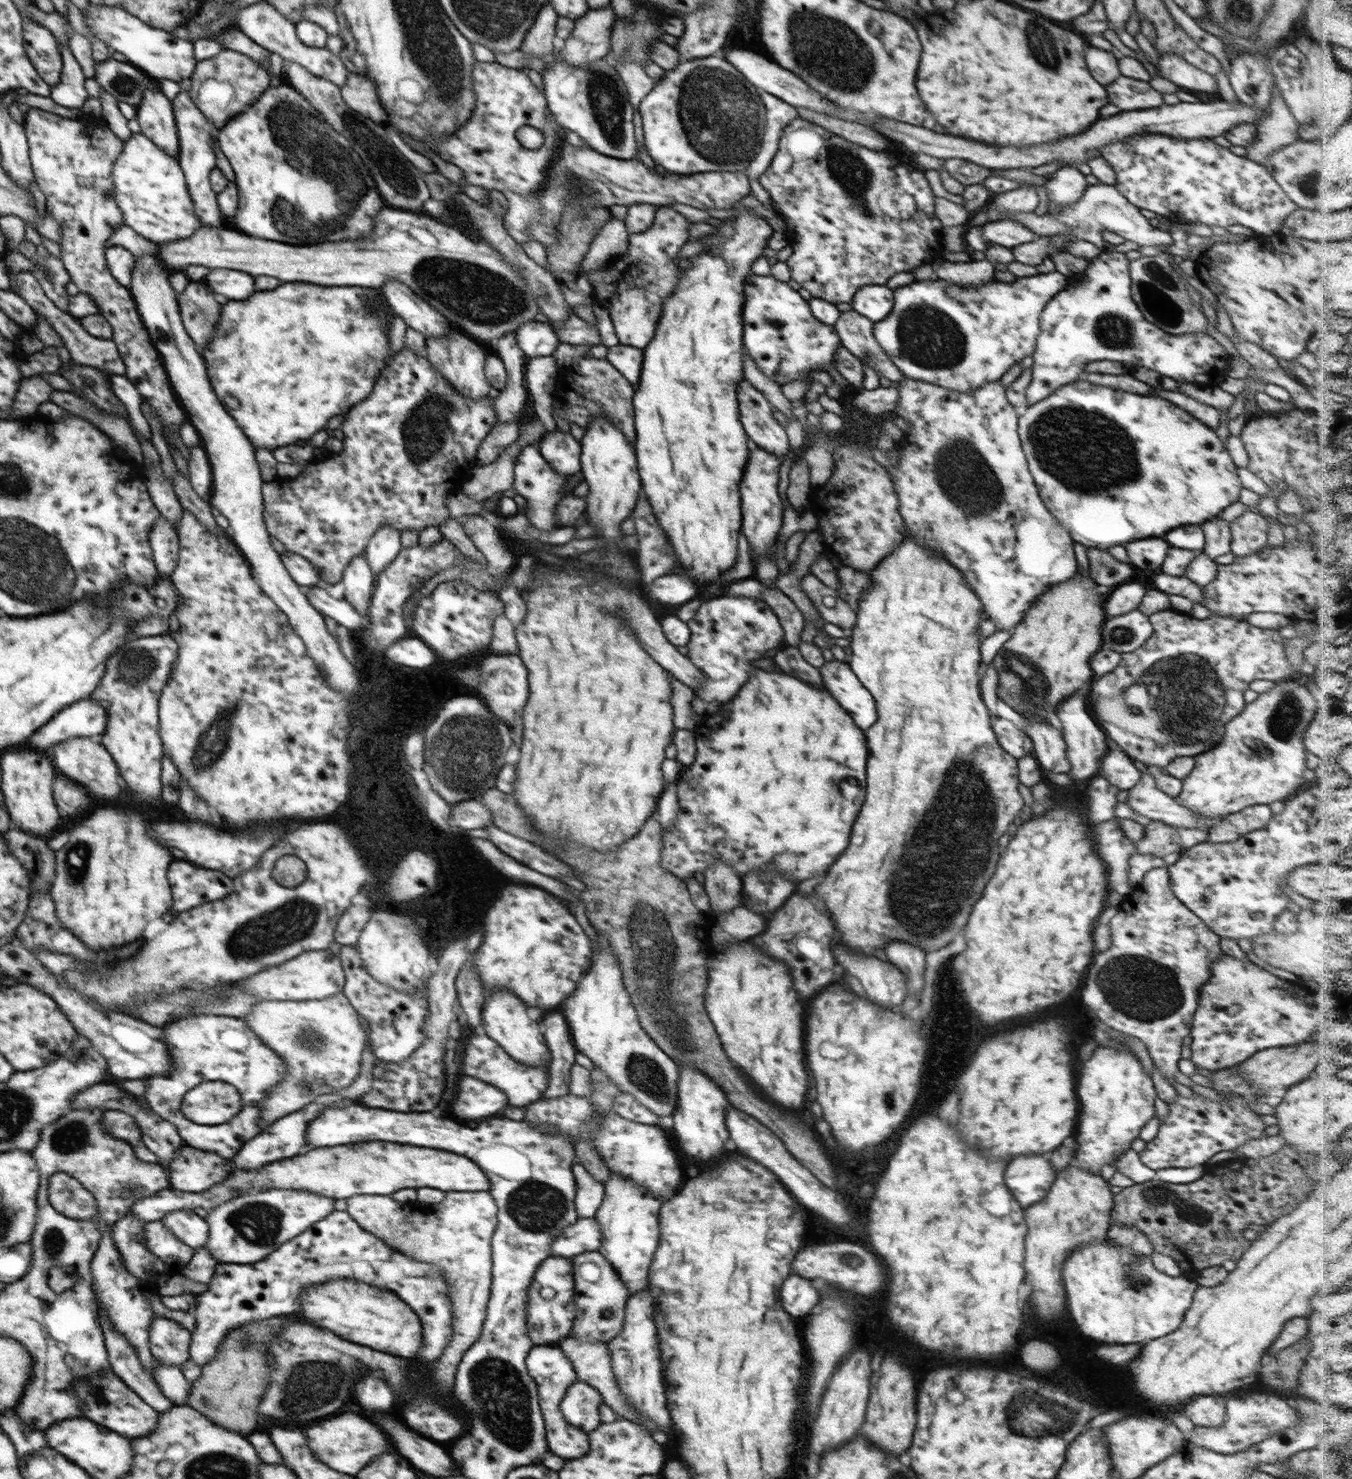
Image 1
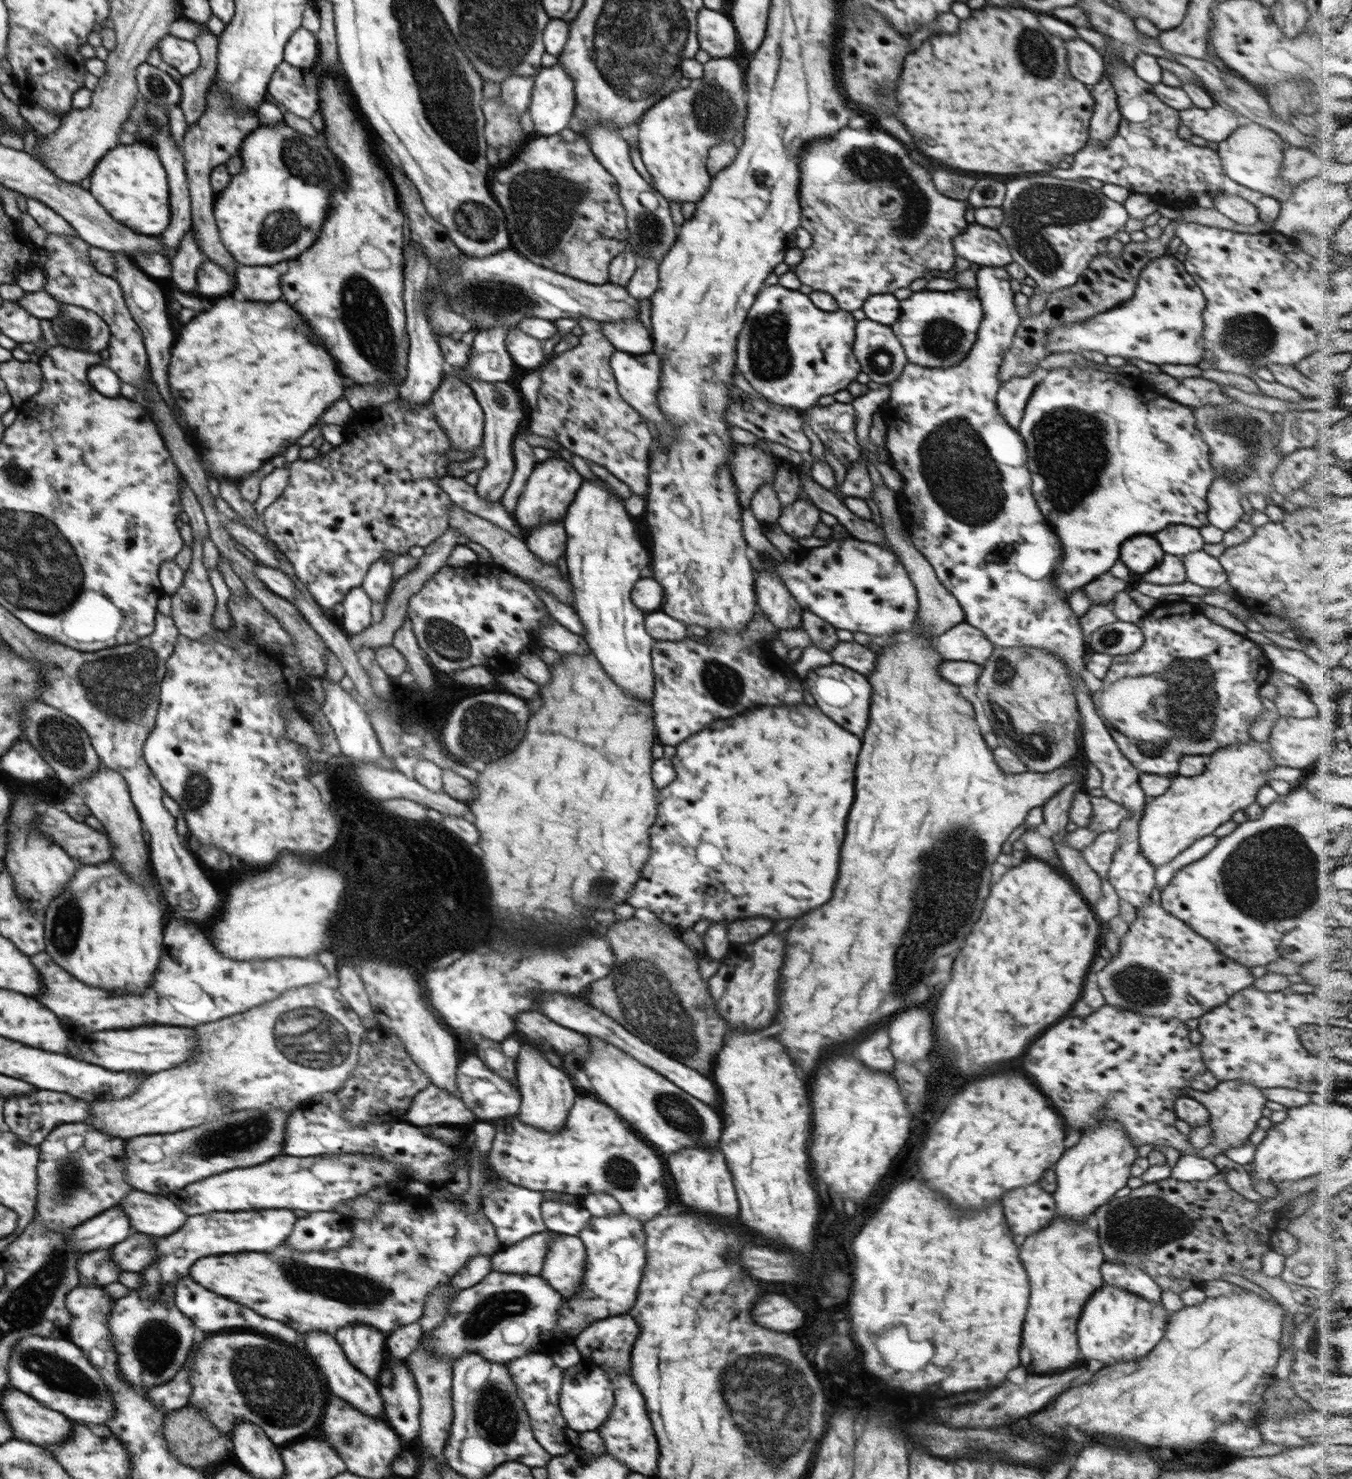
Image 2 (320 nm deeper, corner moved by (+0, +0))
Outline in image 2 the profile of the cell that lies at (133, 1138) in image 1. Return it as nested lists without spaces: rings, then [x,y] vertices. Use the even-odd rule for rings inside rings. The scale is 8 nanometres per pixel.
[[[82,1122],[64,1123],[57,1126],[39,1144],[41,1151],[40,1169],[37,1174],[37,1204],[33,1220],[41,1224],[44,1230],[61,1232],[65,1229],[74,1229],[90,1218],[119,1206],[121,1200],[132,1190],[124,1180],[123,1160],[125,1159],[125,1140],[108,1136],[95,1128],[90,1128]]]

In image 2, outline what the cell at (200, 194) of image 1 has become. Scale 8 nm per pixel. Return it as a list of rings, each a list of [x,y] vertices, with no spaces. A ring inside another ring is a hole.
[[[189,230],[181,240],[179,249],[171,259],[172,288],[180,292],[196,294],[197,270],[204,262],[200,247],[194,238],[193,230]]]

